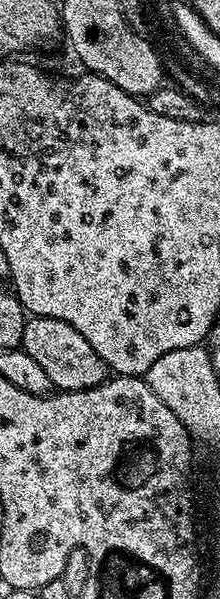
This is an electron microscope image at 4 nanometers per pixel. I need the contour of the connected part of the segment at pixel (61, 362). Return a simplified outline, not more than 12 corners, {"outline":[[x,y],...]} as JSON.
{"outline":[[29,315],[23,350],[53,389],[90,390],[110,369],[58,318]]}

